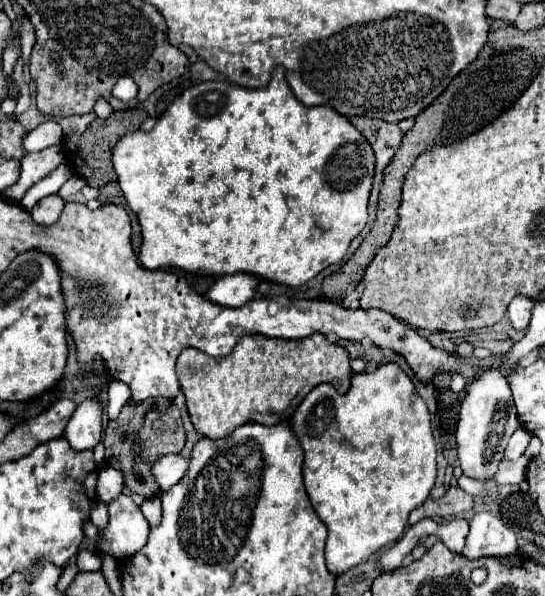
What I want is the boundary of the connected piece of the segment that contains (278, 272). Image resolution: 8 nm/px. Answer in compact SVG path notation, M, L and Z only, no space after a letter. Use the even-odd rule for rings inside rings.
M275 67L273 79L263 89L245 89L229 81L203 81L189 87L167 107L167 111L157 119L157 125L151 131L127 133L115 145L113 167L129 207L137 213L143 231L139 261L147 269L181 267L189 273L203 273L203 275L251 273L267 281L299 287L305 281L313 279L317 273L321 273L325 267L339 263L345 257L351 241L365 229L369 195L375 175L375 153L371 149L371 143L349 119L345 119L345 115L337 115L337 111L333 111L331 107L305 107L291 91L285 79L285 67ZM345 171L353 171L349 185L345 185L347 179L343 179Z

